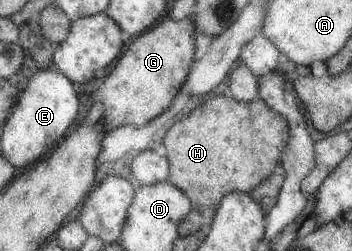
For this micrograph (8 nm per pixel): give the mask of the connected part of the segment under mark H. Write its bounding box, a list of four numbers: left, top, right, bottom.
[162,95,288,235]

